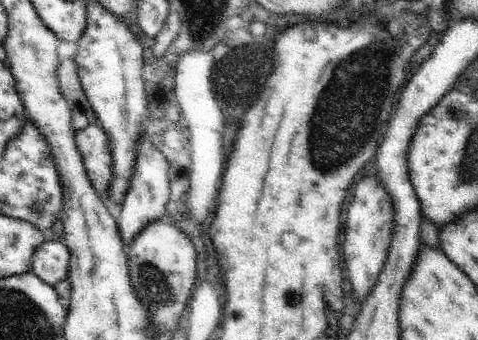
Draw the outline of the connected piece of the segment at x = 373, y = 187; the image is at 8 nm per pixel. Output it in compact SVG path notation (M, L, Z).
M377 173L371 176L364 175L358 181L354 191L355 197L349 205L349 215L347 215L347 223L345 223L347 239L345 239L345 247L343 247L343 257L345 257L345 265L349 269L353 297L357 303L363 303L379 279L385 257L381 251L388 252L391 247L393 227L395 227L395 209L391 203L391 197L389 197L387 189L383 187L383 181L379 181Z

